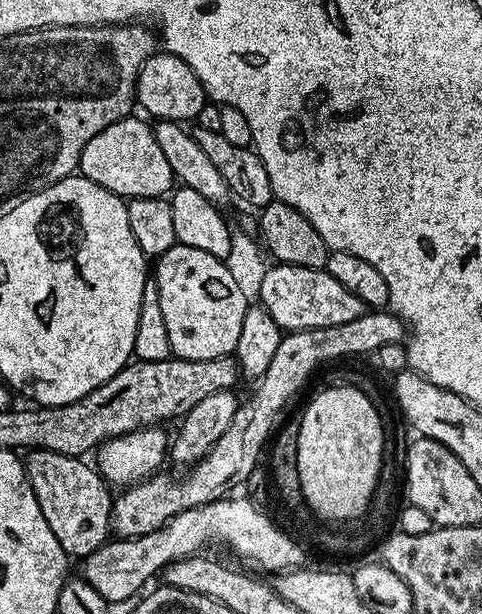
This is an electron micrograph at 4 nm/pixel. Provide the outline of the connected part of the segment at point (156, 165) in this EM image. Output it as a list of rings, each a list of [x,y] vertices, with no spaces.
[[[124,118],[116,124],[108,124],[105,130],[101,130],[101,134],[97,134],[91,139],[81,154],[78,171],[85,178],[97,182],[97,186],[115,192],[118,196],[124,198],[163,196],[170,193],[173,188],[173,177],[169,170],[169,162],[157,142],[152,125],[150,123],[147,125],[146,122],[148,123],[148,121],[146,119],[143,119],[144,121],[131,119]]]

